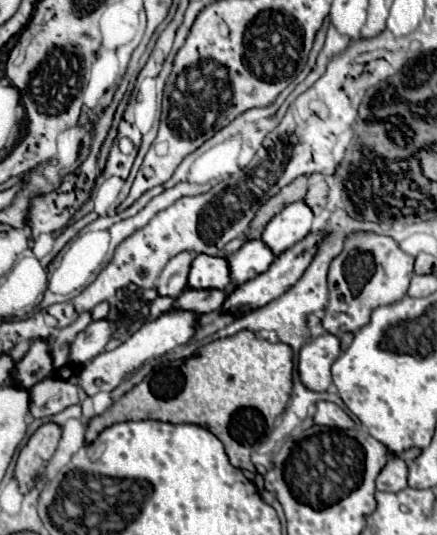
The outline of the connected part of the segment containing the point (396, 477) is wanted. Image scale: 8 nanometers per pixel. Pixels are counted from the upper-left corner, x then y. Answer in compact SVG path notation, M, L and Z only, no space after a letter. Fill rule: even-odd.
M392 458L384 468L382 472L378 474L378 480L376 480L376 488L378 490L386 490L386 492L400 492L408 486L408 468L406 468L406 462L402 458Z

